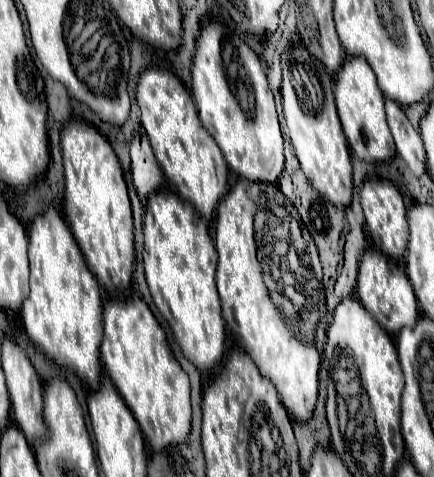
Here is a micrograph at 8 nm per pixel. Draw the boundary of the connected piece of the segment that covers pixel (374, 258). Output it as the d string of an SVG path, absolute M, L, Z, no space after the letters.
M370 248L364 252L360 260L360 276L356 286L356 296L362 302L362 306L372 314L372 318L390 334L396 336L402 328L412 328L418 322L418 302L412 292L412 286L404 274L404 270L398 268L398 264L392 266L392 262L378 250Z

